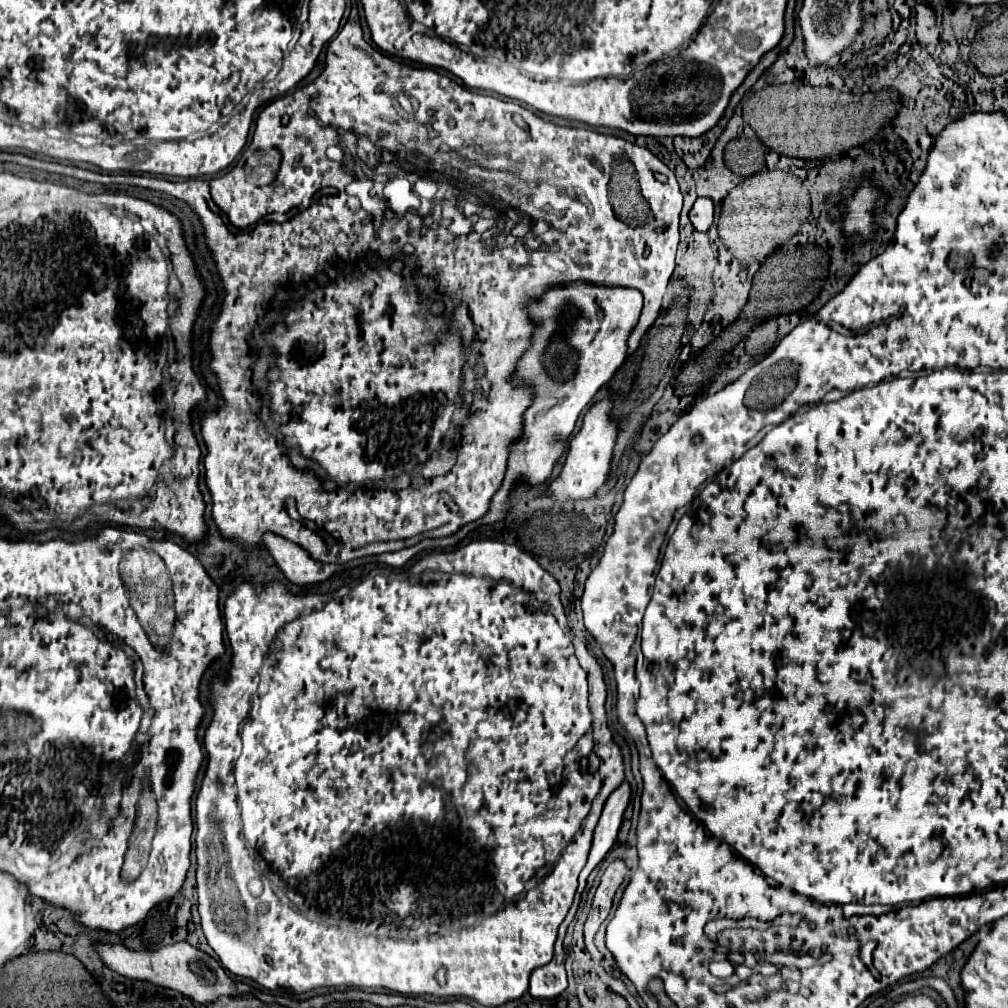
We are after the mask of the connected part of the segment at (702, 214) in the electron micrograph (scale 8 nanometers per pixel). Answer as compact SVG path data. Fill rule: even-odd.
M698 198L690 210L690 224L698 232L706 232L714 220L714 202L710 198Z

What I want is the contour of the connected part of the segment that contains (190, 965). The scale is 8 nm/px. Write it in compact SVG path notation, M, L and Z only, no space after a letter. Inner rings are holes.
M176 942L176 944L164 946L156 952L132 952L132 950L124 948L122 944L116 944L116 946L98 944L96 948L98 948L102 960L106 962L106 966L116 970L118 974L132 978L132 980L148 980L152 984L160 984L164 988L178 990L180 994L184 994L200 1004L214 1002L220 996L236 996L240 990L238 982L234 982L212 956L190 946L188 942Z

